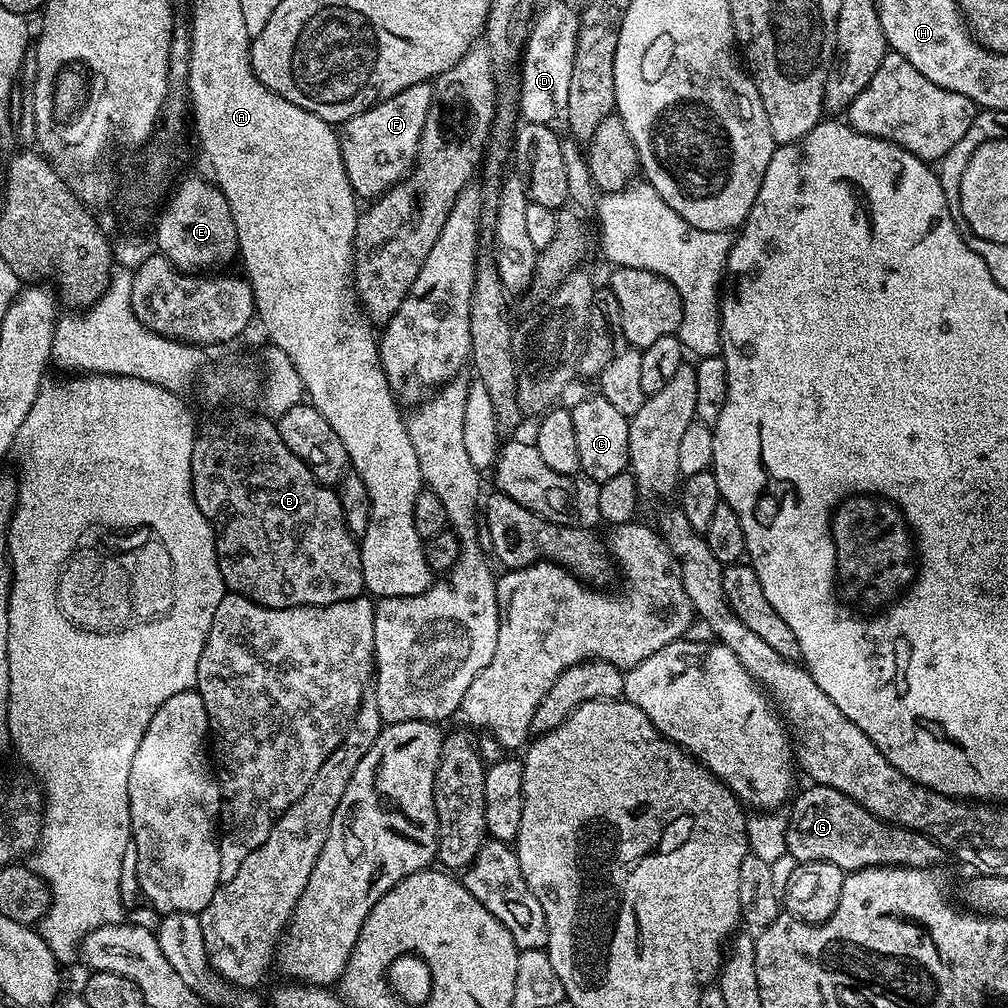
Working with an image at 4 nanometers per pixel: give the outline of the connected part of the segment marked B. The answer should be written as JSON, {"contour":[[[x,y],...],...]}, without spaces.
{"contour":[[[244,412],[241,416],[228,416],[225,420],[216,420],[205,428],[203,425],[192,447],[190,474],[194,502],[198,502],[198,510],[202,510],[202,514],[212,523],[212,529],[216,532],[218,566],[222,570],[224,586],[229,593],[244,596],[247,600],[252,600],[255,604],[261,604],[267,608],[297,608],[298,606],[326,606],[334,602],[346,602],[365,591],[360,546],[357,537],[349,532],[342,518],[342,506],[340,499],[336,496],[336,488],[317,482],[314,474],[310,474],[310,470],[302,462],[302,458],[298,458],[298,454],[294,454],[290,446],[282,442],[282,434],[278,434],[275,423],[269,417]]]}

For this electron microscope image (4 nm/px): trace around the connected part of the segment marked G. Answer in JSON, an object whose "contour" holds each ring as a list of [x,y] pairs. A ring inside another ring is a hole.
{"contour":[[[812,784],[808,786],[808,789],[801,794],[800,797],[797,795],[795,799],[791,801],[790,809],[787,813],[788,818],[788,829],[786,830],[786,846],[788,847],[788,856],[793,859],[793,861],[805,864],[806,862],[834,862],[834,866],[838,866],[844,873],[857,872],[859,868],[873,868],[874,866],[886,866],[887,864],[893,864],[894,866],[902,866],[903,868],[935,868],[937,866],[943,865],[943,860],[946,859],[946,853],[942,845],[938,842],[934,842],[930,838],[926,838],[926,834],[921,832],[915,832],[909,828],[903,828],[897,824],[888,824],[885,820],[879,820],[874,814],[867,812],[864,807],[858,802],[854,802],[846,794],[842,794],[838,790],[834,790],[830,786],[822,786],[821,784]]]}

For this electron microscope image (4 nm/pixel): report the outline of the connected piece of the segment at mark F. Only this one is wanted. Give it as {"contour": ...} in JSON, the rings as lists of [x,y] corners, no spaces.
{"contour":[[[431,83],[415,84],[385,100],[379,100],[373,108],[344,121],[339,129],[340,153],[350,178],[350,186],[361,201],[371,202],[385,196],[412,171],[420,149],[424,123],[434,103]]]}

